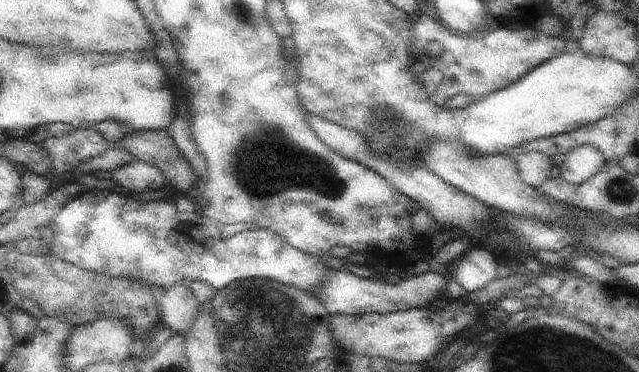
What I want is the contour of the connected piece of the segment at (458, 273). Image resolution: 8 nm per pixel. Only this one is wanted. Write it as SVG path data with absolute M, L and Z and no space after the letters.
M475 245L459 255L454 263L452 275L466 292L478 291L498 278L499 265L491 251Z

